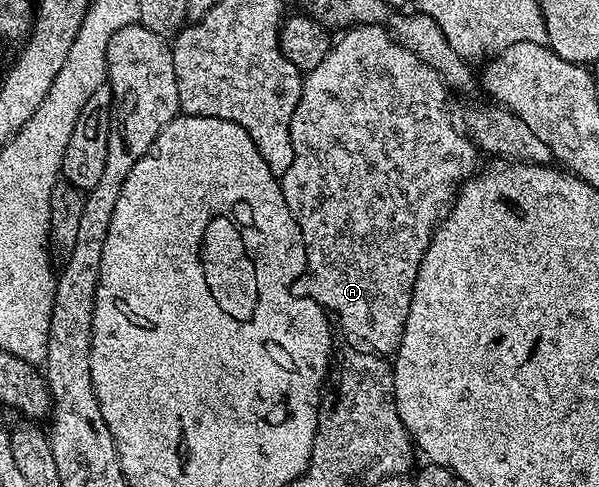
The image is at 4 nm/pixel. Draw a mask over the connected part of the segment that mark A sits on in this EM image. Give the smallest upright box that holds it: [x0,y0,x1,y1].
[280,24,479,357]

